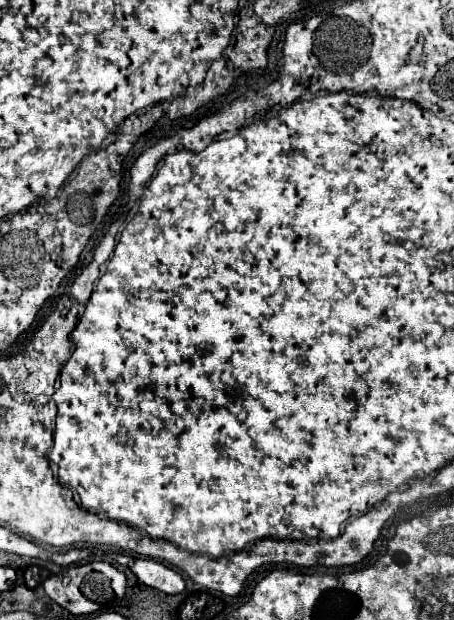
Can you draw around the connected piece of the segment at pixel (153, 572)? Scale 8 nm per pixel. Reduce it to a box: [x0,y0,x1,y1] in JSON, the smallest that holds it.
[131,559,185,595]

